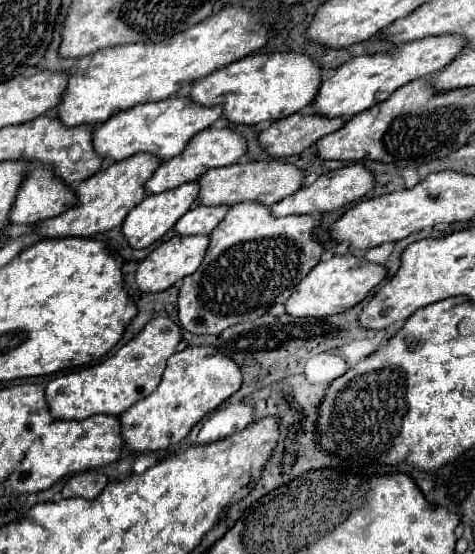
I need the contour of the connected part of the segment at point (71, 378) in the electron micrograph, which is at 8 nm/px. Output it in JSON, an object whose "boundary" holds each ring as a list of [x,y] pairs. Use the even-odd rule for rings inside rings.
{"boundary":[[[168,317],[152,319],[134,339],[130,339],[106,361],[92,367],[78,369],[78,371],[70,371],[66,375],[52,379],[46,385],[46,393],[44,393],[46,403],[50,407],[50,415],[56,421],[58,419],[66,419],[66,421],[88,419],[98,413],[118,417],[130,405],[150,395],[158,387],[162,371],[166,367],[166,359],[176,353],[176,345],[180,343],[180,337],[182,333],[178,325],[170,321]]]}

